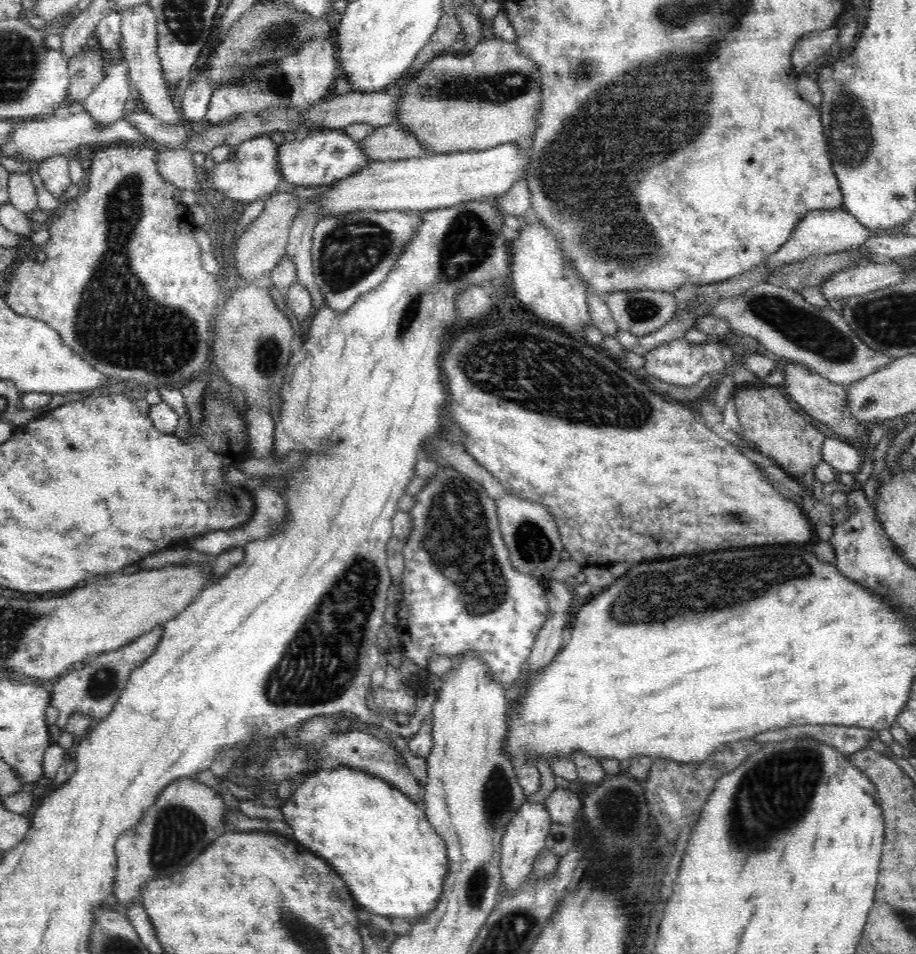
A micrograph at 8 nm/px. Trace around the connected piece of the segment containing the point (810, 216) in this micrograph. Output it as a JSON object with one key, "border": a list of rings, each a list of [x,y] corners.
{"border":[[[843,207],[830,210],[813,210],[807,212],[799,225],[796,226],[789,241],[783,244],[776,254],[766,260],[766,265],[769,268],[776,268],[776,266],[805,261],[812,256],[823,256],[824,254],[836,252],[843,253],[844,251],[862,247],[862,242],[866,238],[870,238],[870,236],[877,233],[864,228],[864,225],[846,212]]]}

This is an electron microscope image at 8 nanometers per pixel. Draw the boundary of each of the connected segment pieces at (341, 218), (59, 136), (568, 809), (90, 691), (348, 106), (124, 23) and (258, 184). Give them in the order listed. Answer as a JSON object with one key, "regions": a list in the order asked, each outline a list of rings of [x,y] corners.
{"regions":[[[[352,210],[344,214],[321,214],[318,217],[313,230],[313,242],[311,257],[313,260],[316,285],[320,288],[325,305],[330,307],[337,314],[346,312],[350,307],[360,300],[360,296],[366,296],[388,278],[395,269],[398,259],[409,247],[413,238],[419,231],[419,226],[423,223],[425,211],[413,210]]],[[[83,108],[83,110],[74,114],[60,115],[52,117],[47,121],[36,121],[35,123],[25,124],[23,127],[16,127],[11,139],[1,148],[1,151],[2,155],[6,157],[14,156],[16,152],[19,152],[19,154],[26,158],[35,158],[36,161],[41,162],[44,158],[58,155],[65,156],[69,153],[73,154],[77,151],[78,146],[82,146],[82,144],[105,144],[109,147],[112,143],[161,149],[154,143],[152,138],[148,138],[140,129],[126,121],[125,118],[116,120],[112,124],[99,124]]],[[[556,788],[545,800],[545,807],[554,823],[571,827],[583,810],[583,802],[572,790]]],[[[156,627],[142,636],[137,636],[132,642],[116,648],[116,650],[92,655],[90,662],[84,664],[83,668],[70,669],[66,676],[57,681],[54,686],[50,686],[51,706],[57,708],[59,712],[54,725],[57,726],[60,734],[65,731],[69,716],[73,712],[80,711],[87,714],[92,722],[108,716],[121,692],[126,688],[132,671],[153,655],[156,647],[160,644],[162,635],[163,627]]],[[[341,91],[337,96],[314,105],[305,112],[307,124],[323,124],[332,129],[344,130],[349,124],[354,122],[367,122],[375,128],[396,123],[399,119],[399,106],[401,105],[401,91],[387,92],[378,91],[373,93],[359,93],[358,91]]],[[[137,4],[124,8],[120,15],[123,54],[128,61],[132,83],[136,85],[140,93],[142,107],[164,122],[176,124],[182,121],[172,104],[173,92],[167,87],[162,76],[162,63],[157,53],[159,28],[152,7],[149,4]]],[[[266,133],[252,140],[245,140],[235,147],[237,154],[234,158],[216,163],[208,182],[212,188],[230,196],[232,200],[251,203],[255,200],[265,200],[276,192],[283,178],[279,165],[279,141]]]]}

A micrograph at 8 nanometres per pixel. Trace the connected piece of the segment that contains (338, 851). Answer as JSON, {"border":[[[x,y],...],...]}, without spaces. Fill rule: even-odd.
{"border":[[[348,768],[310,773],[296,786],[290,803],[281,807],[298,843],[319,854],[346,882],[361,909],[384,917],[410,918],[413,923],[427,917],[440,904],[449,869],[448,849],[434,831],[424,809],[388,783]]]}

